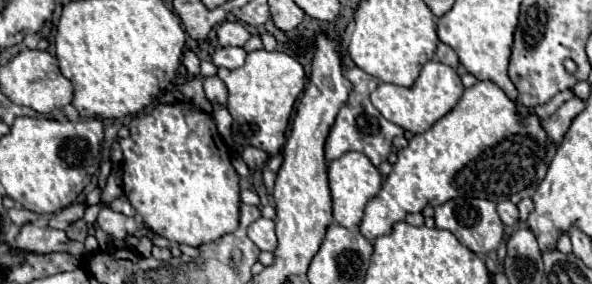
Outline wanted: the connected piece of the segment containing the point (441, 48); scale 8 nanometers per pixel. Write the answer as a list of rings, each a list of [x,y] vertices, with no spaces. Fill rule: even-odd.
[[[440,43],[440,45],[438,45],[438,49],[436,49],[436,57],[438,57],[438,61],[440,61],[440,63],[450,65],[450,67],[454,67],[454,69],[460,65],[460,59],[458,59],[456,51],[454,51],[452,47],[444,45],[444,43]]]

